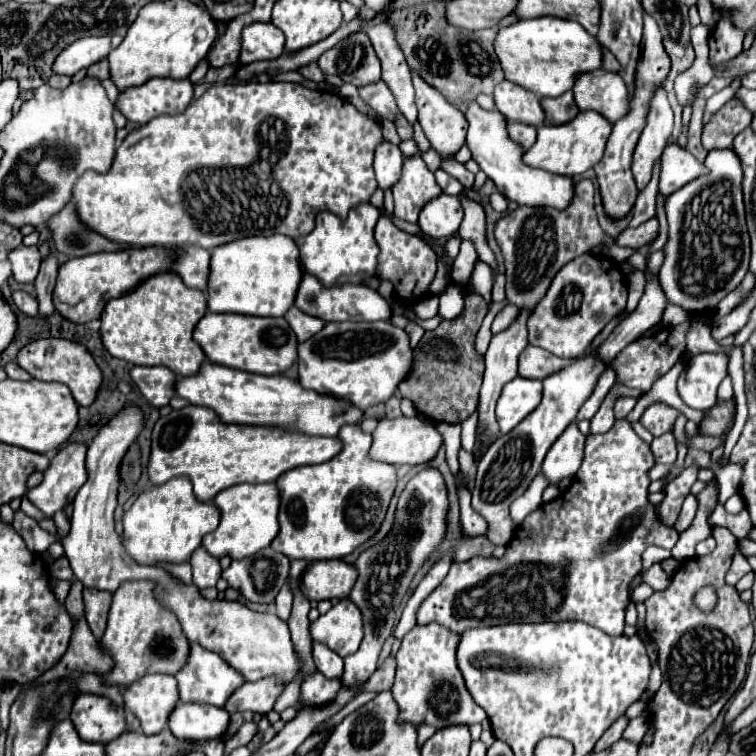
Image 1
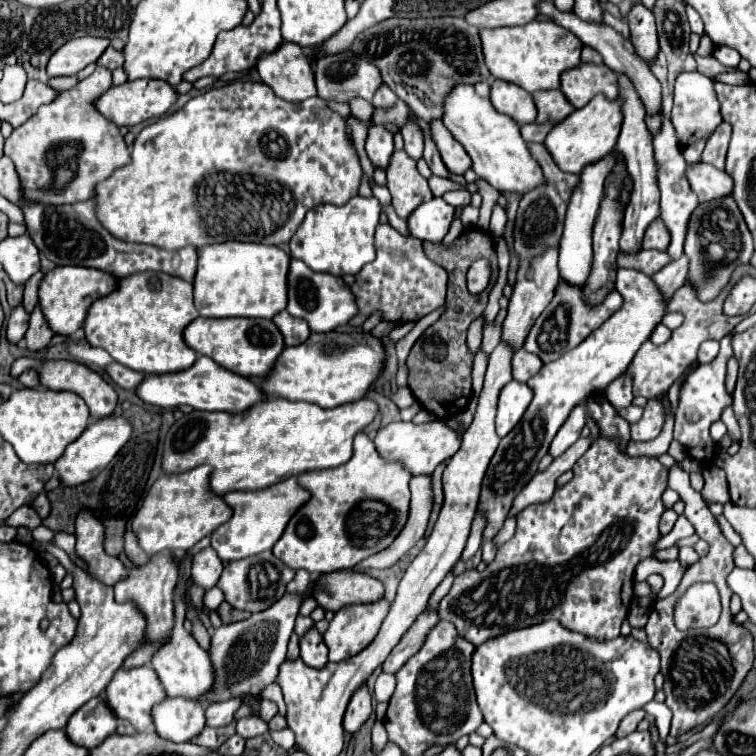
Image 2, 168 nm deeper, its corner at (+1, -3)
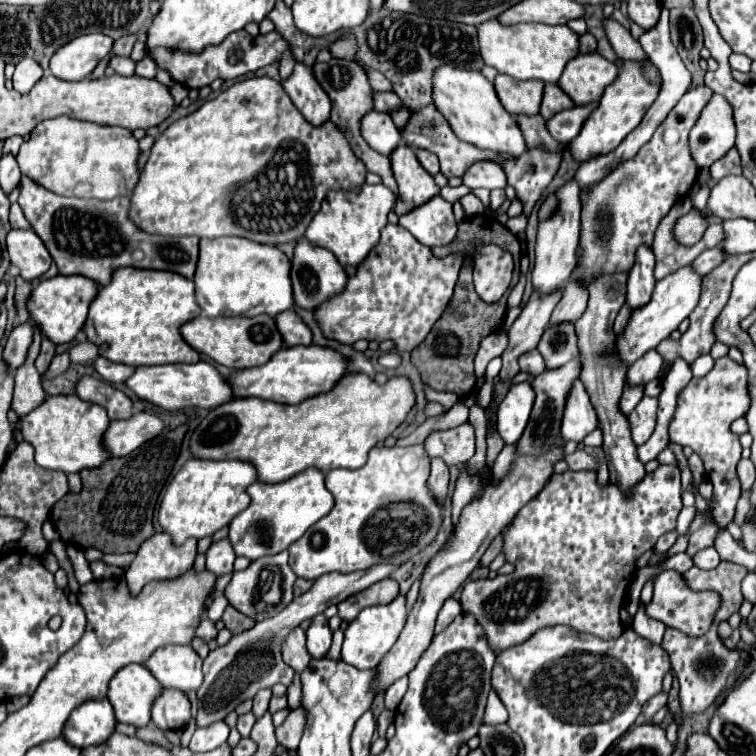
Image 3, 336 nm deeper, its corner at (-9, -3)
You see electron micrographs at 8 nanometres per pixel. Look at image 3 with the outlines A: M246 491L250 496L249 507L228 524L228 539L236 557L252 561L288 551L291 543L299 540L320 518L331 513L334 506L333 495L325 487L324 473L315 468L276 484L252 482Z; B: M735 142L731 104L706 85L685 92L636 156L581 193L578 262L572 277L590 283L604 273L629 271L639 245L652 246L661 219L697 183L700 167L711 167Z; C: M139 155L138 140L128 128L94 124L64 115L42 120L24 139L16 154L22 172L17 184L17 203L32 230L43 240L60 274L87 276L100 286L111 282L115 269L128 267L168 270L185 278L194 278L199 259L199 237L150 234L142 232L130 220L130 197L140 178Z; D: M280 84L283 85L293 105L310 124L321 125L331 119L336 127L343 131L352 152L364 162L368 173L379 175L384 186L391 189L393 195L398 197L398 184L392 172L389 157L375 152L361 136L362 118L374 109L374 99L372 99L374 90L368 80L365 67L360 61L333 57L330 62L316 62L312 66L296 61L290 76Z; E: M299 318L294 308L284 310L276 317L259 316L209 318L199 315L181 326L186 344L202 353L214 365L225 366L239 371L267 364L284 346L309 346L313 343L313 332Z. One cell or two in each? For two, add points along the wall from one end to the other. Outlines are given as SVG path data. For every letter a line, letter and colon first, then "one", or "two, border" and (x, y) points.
A: one
B: two, border (712, 93), (690, 127), (687, 136), (690, 156), (699, 167)
C: two, border (22, 175), (32, 178), (37, 183), (59, 195), (104, 200), (118, 196), (129, 197)
D: two, border (312, 66), (311, 72), (313, 77), (330, 101), (330, 118)
E: two, border (274, 317), (275, 325), (285, 345)

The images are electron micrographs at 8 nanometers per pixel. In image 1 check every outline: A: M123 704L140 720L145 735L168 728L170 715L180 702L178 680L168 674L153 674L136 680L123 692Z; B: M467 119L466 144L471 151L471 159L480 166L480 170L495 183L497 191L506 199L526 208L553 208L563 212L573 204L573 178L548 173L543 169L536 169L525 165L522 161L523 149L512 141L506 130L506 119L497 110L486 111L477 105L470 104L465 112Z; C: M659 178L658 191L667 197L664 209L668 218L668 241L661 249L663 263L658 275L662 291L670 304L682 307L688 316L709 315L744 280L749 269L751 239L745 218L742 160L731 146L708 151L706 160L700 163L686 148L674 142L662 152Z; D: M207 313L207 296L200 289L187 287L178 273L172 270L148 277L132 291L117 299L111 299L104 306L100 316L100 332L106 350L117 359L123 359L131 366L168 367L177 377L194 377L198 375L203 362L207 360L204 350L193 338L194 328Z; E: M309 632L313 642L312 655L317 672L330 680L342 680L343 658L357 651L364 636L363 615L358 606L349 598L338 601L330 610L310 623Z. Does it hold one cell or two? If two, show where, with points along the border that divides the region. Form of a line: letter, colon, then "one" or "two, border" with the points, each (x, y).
A: one
B: one
C: two, border (703, 163), (706, 170), (705, 173), (686, 182), (667, 197)
D: one
E: two, border (313, 642), (323, 643), (343, 657)

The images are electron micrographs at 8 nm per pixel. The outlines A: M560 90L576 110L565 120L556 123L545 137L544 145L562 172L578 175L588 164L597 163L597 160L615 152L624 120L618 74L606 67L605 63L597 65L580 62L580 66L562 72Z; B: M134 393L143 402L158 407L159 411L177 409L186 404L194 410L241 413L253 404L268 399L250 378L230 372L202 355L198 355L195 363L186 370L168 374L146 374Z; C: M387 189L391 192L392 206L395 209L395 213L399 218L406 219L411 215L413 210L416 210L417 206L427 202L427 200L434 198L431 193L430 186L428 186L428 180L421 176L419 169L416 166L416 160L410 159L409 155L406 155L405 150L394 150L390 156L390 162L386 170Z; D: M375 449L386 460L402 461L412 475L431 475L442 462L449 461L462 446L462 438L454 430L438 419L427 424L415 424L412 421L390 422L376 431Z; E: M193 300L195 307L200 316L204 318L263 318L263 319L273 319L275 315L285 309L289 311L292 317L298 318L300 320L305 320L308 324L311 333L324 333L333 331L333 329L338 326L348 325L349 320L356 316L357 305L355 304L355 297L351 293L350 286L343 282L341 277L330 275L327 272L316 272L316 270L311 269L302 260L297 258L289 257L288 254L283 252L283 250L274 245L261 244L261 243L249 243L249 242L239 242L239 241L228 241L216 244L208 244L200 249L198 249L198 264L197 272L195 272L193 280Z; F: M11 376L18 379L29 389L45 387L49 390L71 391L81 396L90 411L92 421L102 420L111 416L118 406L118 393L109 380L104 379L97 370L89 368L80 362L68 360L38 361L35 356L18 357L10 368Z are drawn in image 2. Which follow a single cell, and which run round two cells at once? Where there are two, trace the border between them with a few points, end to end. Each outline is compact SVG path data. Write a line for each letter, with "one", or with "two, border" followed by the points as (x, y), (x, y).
A: two, border (618, 97), (609, 99), (601, 92), (598, 92), (586, 104), (576, 109)
B: one
C: one
D: one
E: two, border (291, 257), (286, 275), (286, 308)
F: two, border (18, 378), (25, 369), (33, 368), (39, 374), (40, 386)

